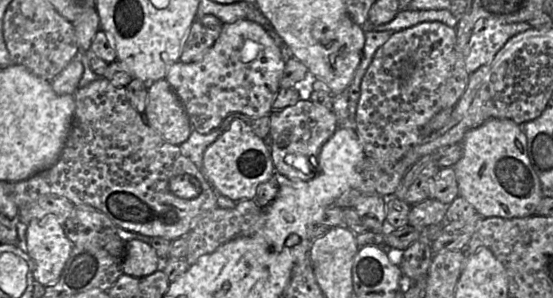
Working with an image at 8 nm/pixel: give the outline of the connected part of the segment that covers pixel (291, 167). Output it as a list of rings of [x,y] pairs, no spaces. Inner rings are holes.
[[[299,100],[295,105],[270,113],[270,139],[275,173],[288,179],[307,181],[319,173],[318,156],[322,146],[338,128],[332,109],[310,100]]]

